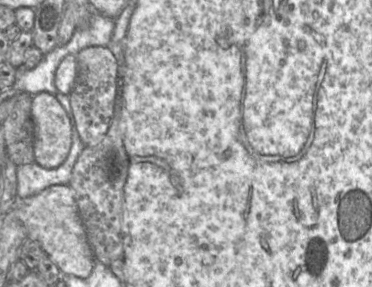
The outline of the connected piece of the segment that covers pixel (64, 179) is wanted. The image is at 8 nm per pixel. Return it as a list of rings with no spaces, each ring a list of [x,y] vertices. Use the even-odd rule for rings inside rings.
[[[58,93],[55,97],[65,109],[71,124],[72,145],[69,154],[60,166],[53,169],[44,168],[36,162],[17,166],[17,196],[20,199],[36,195],[52,185],[69,184],[74,165],[85,148],[77,131],[69,95]]]

